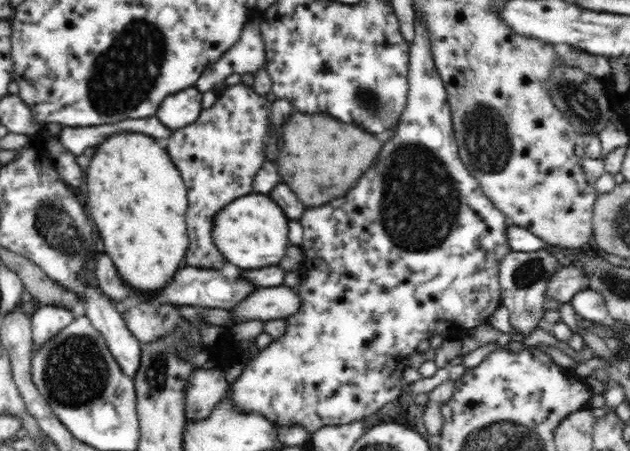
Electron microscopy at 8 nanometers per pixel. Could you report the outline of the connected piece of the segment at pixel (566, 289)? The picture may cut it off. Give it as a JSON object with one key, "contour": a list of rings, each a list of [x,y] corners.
{"contour":[[[569,265],[557,270],[545,290],[545,297],[551,301],[567,303],[578,292],[587,289],[586,275],[581,273],[582,266]]]}

